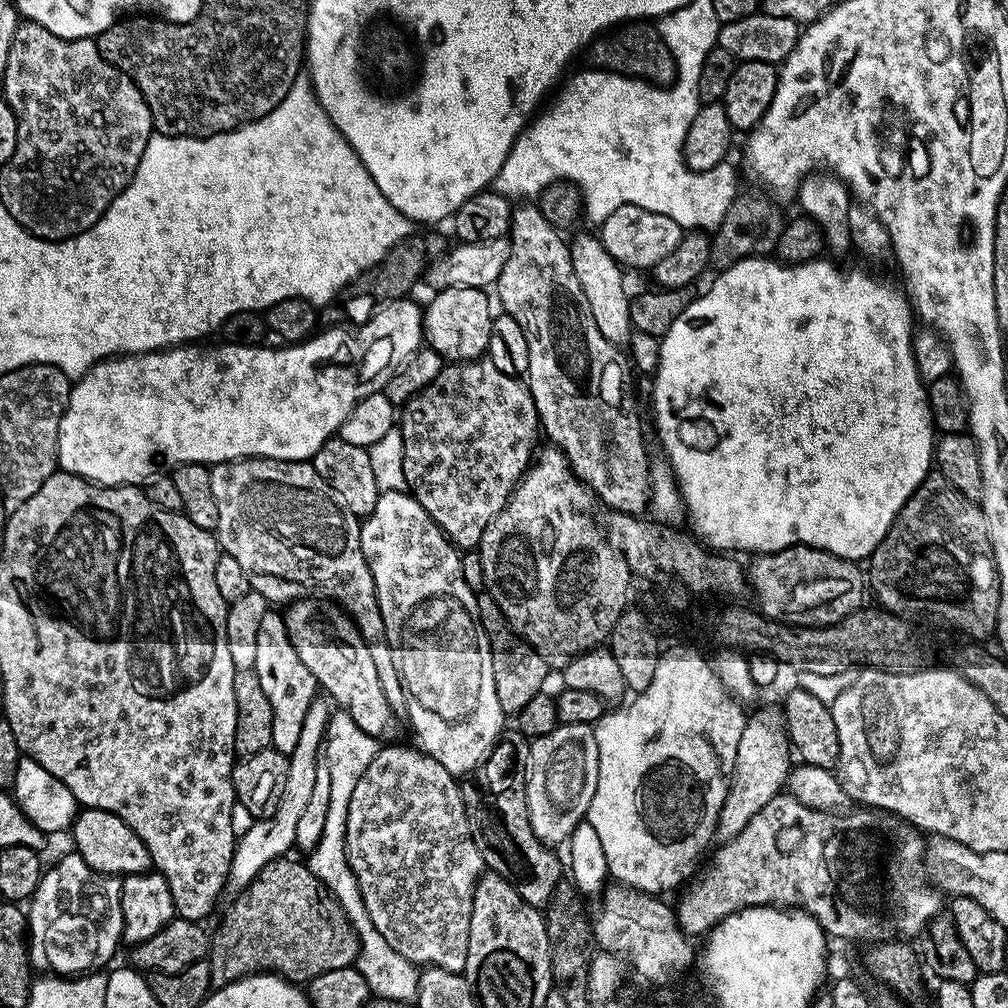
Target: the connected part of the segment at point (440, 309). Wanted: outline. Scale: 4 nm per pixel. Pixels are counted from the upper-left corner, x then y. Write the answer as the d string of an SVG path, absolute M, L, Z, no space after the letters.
M441 288L427 305L423 305L423 343L448 362L481 359L487 353L492 332L494 310L483 288Z

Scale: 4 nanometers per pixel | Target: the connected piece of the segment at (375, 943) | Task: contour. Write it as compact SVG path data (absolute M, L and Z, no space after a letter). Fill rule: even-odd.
M339 710L333 711L328 720L328 728L324 731L322 758L330 766L330 806L326 810L326 822L329 827L322 834L319 844L311 849L310 858L307 857L308 869L324 885L331 895L342 906L343 913L359 936L360 955L356 957L354 967L366 978L366 986L373 997L381 996L387 1000L401 1002L415 1001L420 972L417 965L410 963L386 938L378 933L374 922L370 921L370 914L362 900L361 887L357 884L357 876L349 869L348 856L345 854L344 829L332 826L337 823L338 813L350 810L350 798L354 794L354 786L358 786L358 778L366 774L366 766L374 762L378 751L377 737L358 730L358 724L350 714ZM336 811L337 816L336 816Z

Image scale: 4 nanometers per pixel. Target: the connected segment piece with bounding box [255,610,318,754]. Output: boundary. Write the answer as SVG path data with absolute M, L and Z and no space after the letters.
M270 610L262 618L262 623L258 629L258 658L256 659L256 673L258 682L262 684L262 691L266 698L270 700L270 710L274 710L274 734L272 735L272 747L278 752L290 754L294 746L298 746L298 733L302 730L302 718L306 716L306 710L310 708L310 702L318 694L318 685L314 674L302 666L302 658L294 650L294 646L288 637L288 631L284 625L284 617L276 610Z

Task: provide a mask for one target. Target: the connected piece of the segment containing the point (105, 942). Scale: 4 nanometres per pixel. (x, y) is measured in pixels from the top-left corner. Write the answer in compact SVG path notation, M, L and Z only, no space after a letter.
M69 854L64 856L52 869L45 871L40 877L38 886L36 887L36 893L32 895L32 899L26 908L26 932L30 937L30 948L33 953L36 952L44 959L44 964L49 973L57 976L67 976L69 978L75 978L82 976L90 972L94 972L103 969L103 964L111 965L113 963L112 955L116 952L116 947L121 947L122 944L122 906L120 905L120 880L117 877L109 876L106 872L99 872L94 870L90 866L86 866L86 862L80 856L75 854Z

